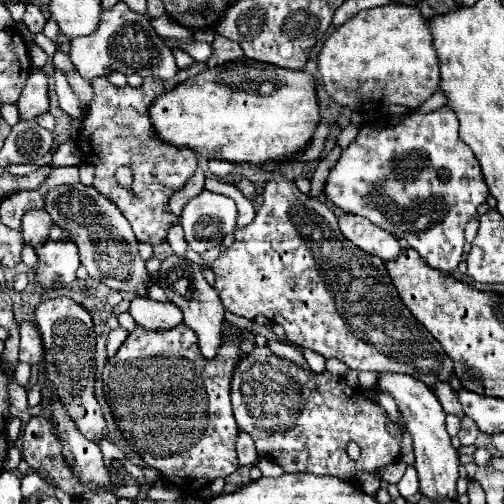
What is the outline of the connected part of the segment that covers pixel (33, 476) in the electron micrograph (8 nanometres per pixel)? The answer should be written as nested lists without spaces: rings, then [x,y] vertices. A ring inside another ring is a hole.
[[[37,472],[30,473],[21,479],[21,493],[23,497],[28,497],[39,490],[54,496],[54,489],[46,481],[40,478]]]

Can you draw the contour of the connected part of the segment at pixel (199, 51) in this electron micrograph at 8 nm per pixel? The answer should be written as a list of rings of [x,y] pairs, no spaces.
[[[164,39],[169,48],[179,47],[188,53],[196,62],[207,62],[212,54],[212,44],[196,41],[192,44],[177,39]]]

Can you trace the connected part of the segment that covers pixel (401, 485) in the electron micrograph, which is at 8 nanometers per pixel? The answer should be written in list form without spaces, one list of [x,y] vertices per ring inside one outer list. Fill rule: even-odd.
[[[412,466],[406,470],[402,480],[398,482],[398,490],[400,490],[402,498],[410,498],[418,492],[418,478],[416,478],[416,470]]]

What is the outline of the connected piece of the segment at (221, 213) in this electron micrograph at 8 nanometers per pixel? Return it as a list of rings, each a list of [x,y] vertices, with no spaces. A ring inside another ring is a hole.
[[[204,190],[184,206],[180,226],[184,228],[188,246],[202,254],[214,246],[220,246],[224,236],[234,232],[236,204],[228,196]]]

